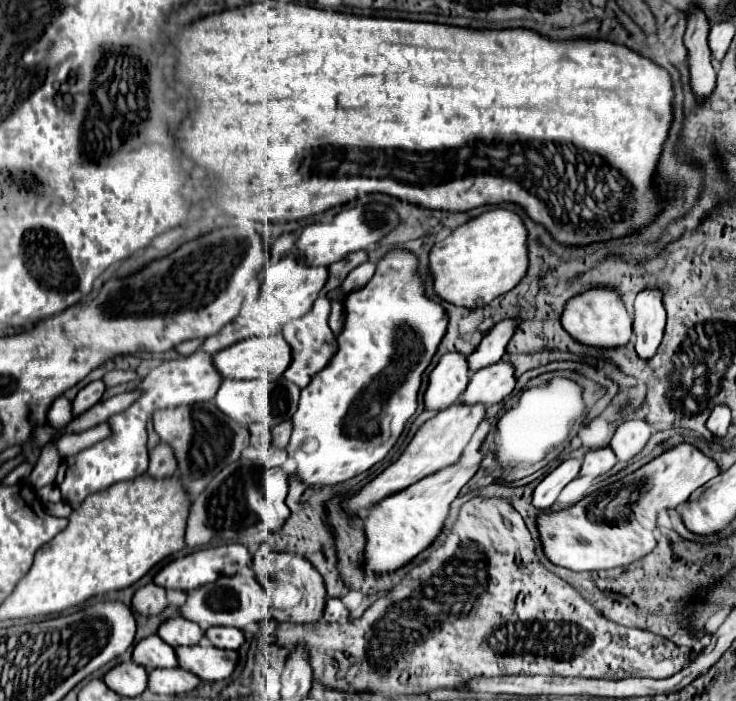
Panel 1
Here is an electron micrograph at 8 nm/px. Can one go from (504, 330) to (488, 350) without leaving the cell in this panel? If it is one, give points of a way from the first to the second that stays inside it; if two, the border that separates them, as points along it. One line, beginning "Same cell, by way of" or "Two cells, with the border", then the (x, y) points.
Same cell, by way of (496, 341)

